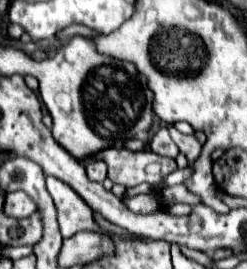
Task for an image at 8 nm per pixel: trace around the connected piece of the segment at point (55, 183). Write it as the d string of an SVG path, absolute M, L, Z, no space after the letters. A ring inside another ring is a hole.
M46 177L46 189L54 199L62 237L72 237L78 231L102 233L92 219L92 209L72 187L62 183L60 179Z

